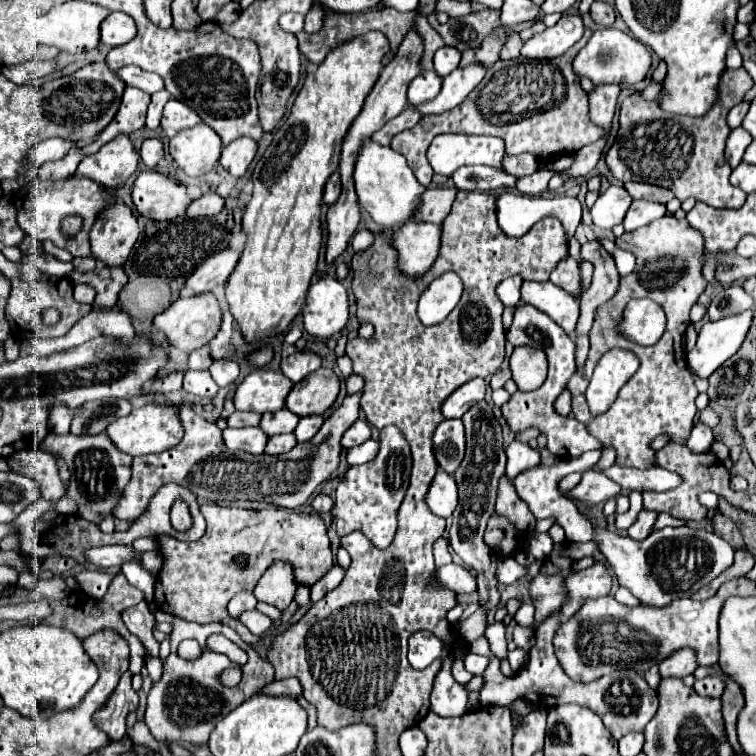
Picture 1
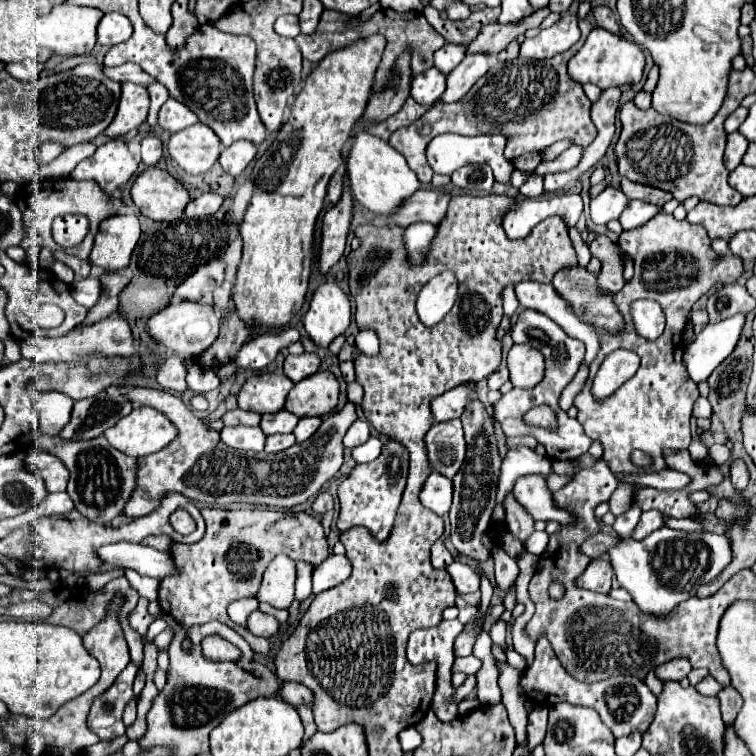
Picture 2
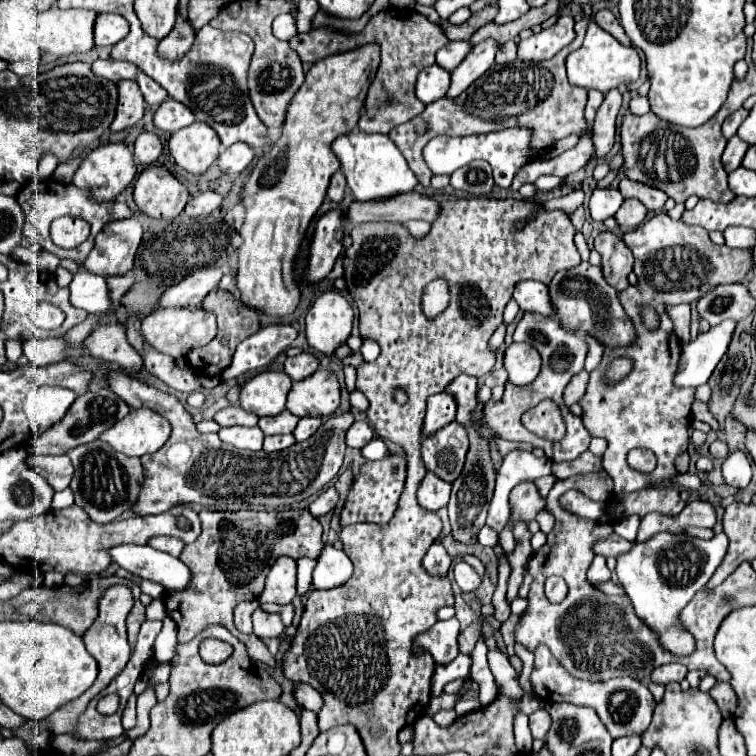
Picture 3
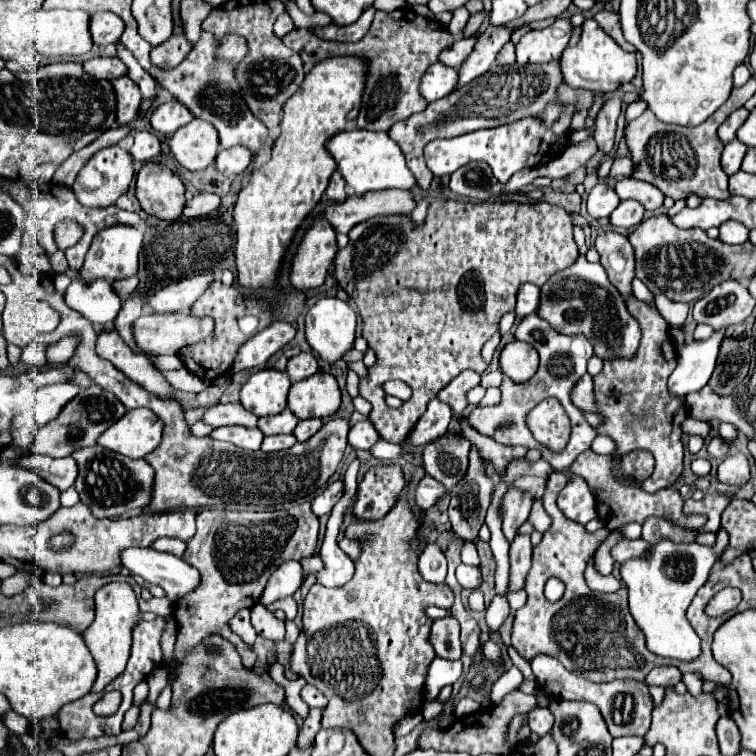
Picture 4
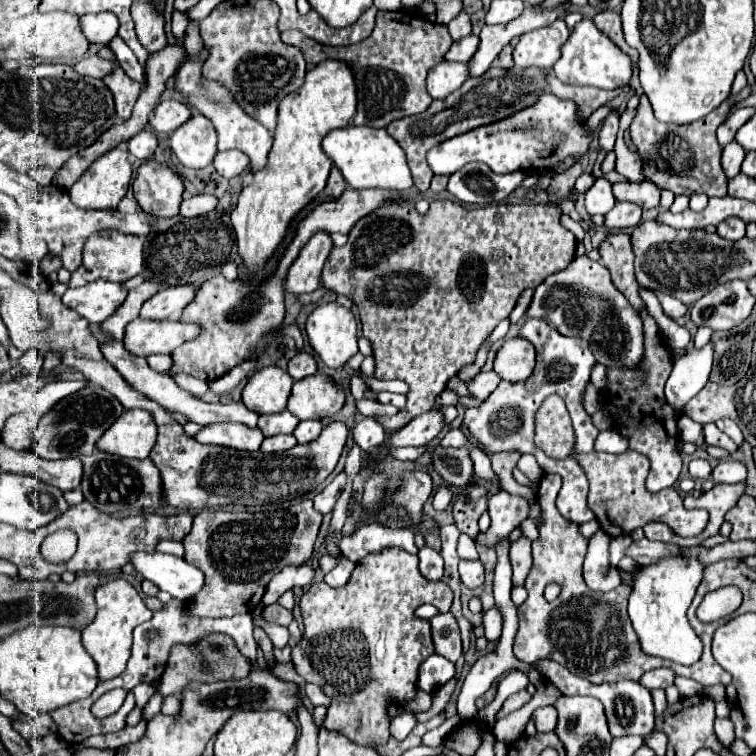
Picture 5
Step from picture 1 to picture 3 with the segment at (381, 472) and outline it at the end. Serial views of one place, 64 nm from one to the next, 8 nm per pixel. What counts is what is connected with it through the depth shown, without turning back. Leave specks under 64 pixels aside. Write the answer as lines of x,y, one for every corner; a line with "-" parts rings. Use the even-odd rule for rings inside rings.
390,452
382,460
366,462
352,480
350,492
344,502
344,510
340,512
340,526
356,522
372,522
380,526
388,524
398,506
398,498
404,490
404,480
406,480
406,458
402,454

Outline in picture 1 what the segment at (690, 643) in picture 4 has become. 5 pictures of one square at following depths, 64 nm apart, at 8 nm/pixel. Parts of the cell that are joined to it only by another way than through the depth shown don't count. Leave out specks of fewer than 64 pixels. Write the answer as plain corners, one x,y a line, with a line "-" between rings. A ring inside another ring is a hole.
594,526
594,540
610,562
620,586
628,588
642,604
650,606
666,606
680,598
680,592
696,592
734,564
734,550
726,540
694,526
662,528
640,542
608,528

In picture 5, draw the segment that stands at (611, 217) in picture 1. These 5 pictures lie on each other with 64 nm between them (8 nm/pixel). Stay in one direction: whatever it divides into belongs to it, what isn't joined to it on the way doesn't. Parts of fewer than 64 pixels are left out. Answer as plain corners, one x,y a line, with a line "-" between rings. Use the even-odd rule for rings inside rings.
598,178
592,188
586,192
586,210
590,216
608,214
616,204
614,194
610,192
610,182
606,178

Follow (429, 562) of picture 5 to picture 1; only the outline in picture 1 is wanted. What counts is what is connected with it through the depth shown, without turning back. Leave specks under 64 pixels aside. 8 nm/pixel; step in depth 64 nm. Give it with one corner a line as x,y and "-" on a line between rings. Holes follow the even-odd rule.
446,538
436,540
436,544
434,544
434,560
436,560
436,566
444,566
444,564
452,562
452,556
450,556
450,550
448,550
448,540

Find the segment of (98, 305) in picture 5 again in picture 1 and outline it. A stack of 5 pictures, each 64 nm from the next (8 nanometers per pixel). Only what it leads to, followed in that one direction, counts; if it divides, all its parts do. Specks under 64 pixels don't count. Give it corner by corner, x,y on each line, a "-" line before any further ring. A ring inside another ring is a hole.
76,284
74,286
74,300
82,302
82,304
92,304
96,296
96,290
88,284

